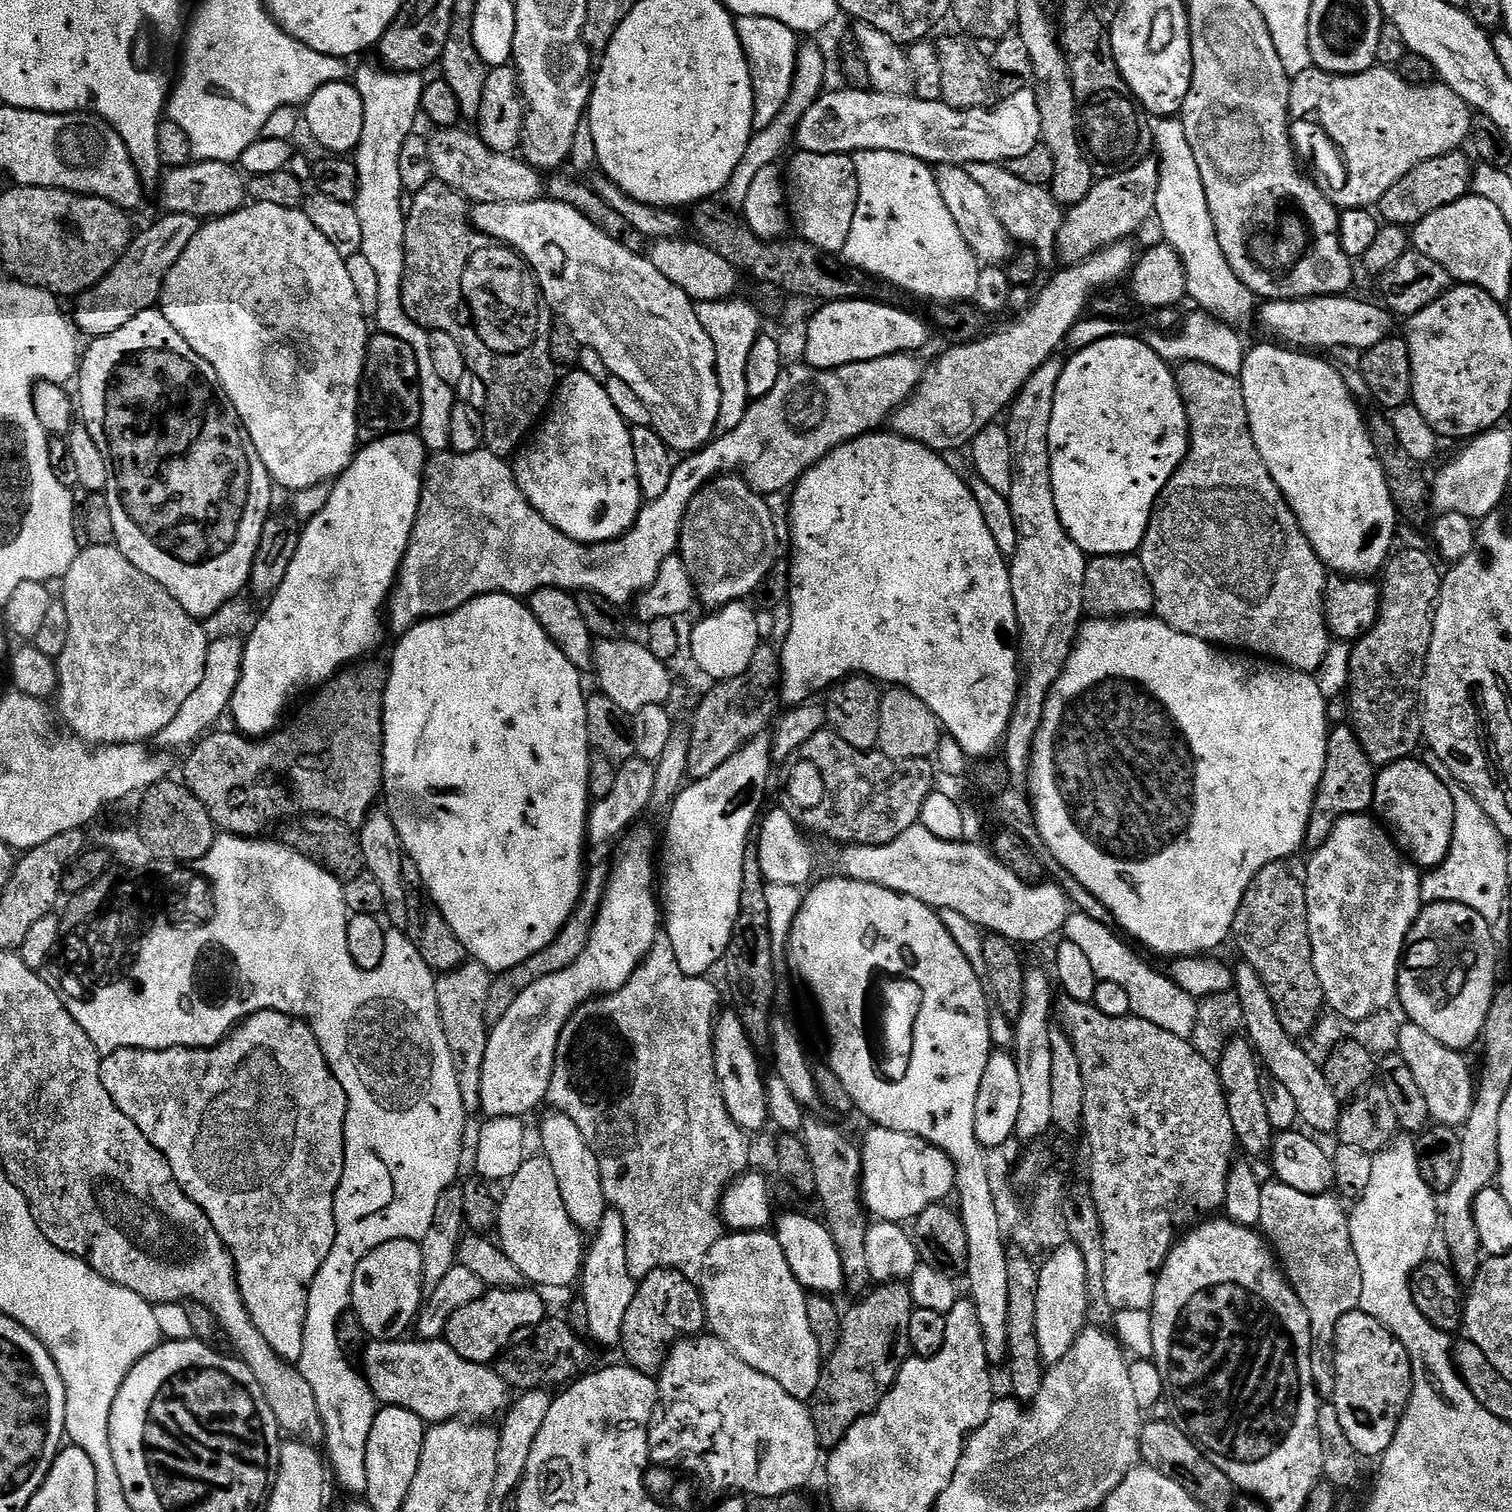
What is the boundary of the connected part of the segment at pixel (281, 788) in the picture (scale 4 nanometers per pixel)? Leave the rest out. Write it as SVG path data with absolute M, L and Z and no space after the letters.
M368 662L341 668L311 693L312 701L288 725L277 727L275 732L263 738L249 738L236 730L216 730L187 753L183 783L206 806L221 833L232 838L256 838L267 833L264 831L268 824L275 820L310 816L337 820L353 830L363 826L369 812L377 807L384 786L384 695L388 685L385 665L364 663Z

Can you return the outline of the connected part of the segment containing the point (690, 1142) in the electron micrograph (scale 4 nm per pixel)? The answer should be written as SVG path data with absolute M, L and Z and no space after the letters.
M667 934L657 936L654 946L649 950L647 958L634 970L634 974L616 992L606 996L597 996L581 1004L566 1022L562 1034L558 1038L554 1074L550 1082L547 1103L555 1111L566 1114L578 1130L582 1130L582 1138L594 1150L594 1158L598 1158L598 1170L602 1174L602 1190L604 1197L615 1211L622 1214L622 1222L626 1222L626 1258L630 1266L630 1274L643 1278L656 1268L673 1268L682 1275L696 1278L700 1275L700 1267L704 1265L706 1254L714 1242L722 1235L720 1218L720 1197L724 1189L736 1179L749 1171L748 1159L752 1156L752 1144L749 1133L741 1130L730 1118L726 1110L726 1102L722 1102L722 1094L718 1086L718 1078L714 1070L714 1046L712 1035L716 1029L716 1017L721 1011L720 996L711 984L711 979L702 976L688 976L678 966L674 958L674 946Z

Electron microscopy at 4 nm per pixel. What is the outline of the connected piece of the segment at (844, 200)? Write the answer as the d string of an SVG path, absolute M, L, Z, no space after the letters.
M797 151L796 157L786 164L786 191L791 223L798 231L799 239L810 242L815 248L833 254L843 253L846 238L850 238L850 222L854 222L854 210L858 206L858 174L856 162L848 154L810 154Z

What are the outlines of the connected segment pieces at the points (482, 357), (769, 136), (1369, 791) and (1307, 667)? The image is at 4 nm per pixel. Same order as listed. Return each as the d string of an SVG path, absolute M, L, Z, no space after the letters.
M432 179L422 190L418 190L411 197L404 217L404 277L402 278L402 306L406 314L419 328L426 328L429 332L441 332L450 334L454 342L462 349L462 358L466 362L469 372L473 372L482 378L488 395L488 405L483 410L484 414L484 448L490 454L511 457L529 439L530 433L541 423L542 417L549 411L554 399L554 393L558 387L558 366L550 358L550 330L554 323L553 313L549 305L542 299L540 285L536 283L536 277L520 253L509 248L507 244L482 234L472 224L470 219L470 204L459 192L450 190L441 180Z
M801 43L796 54L796 73L792 79L792 89L786 106L778 114L778 118L774 118L774 122L770 122L770 126L766 126L766 130L761 132L753 131L752 140L746 146L746 154L742 154L742 162L738 162L738 170L734 170L730 182L724 187L722 200L729 209L743 209L746 194L750 191L750 182L754 182L755 176L764 167L777 163L781 159L779 156L788 147L790 149L793 147L798 122L806 114L806 110L810 110L810 106L814 106L816 99L825 91L824 75L827 72L828 64L824 61L823 50L816 44Z
M1351 726L1333 727L1329 731L1326 766L1316 791L1316 800L1312 804L1312 817L1308 823L1306 844L1309 849L1321 848L1343 816L1359 816L1373 807L1377 771L1376 765L1370 762L1370 758L1366 758L1366 750L1362 750L1362 742L1358 742L1356 732Z
M1194 361L1181 363L1175 369L1175 373L1176 384L1180 388L1182 402L1188 415L1188 453L1156 500L1138 553L1142 566L1146 566L1146 578L1150 578L1150 586L1154 586L1155 615L1165 620L1174 630L1205 640L1208 644L1215 644L1221 649L1239 650L1244 654L1283 664L1285 668L1315 674L1320 671L1330 643L1328 623L1324 617L1324 591L1328 585L1329 569L1325 568L1318 558L1314 546L1310 546L1294 510L1288 505L1288 499L1284 497L1282 490L1278 490L1278 482L1270 478L1270 470L1266 470L1262 454L1258 454L1258 446L1254 446L1254 434L1250 434L1250 418L1246 414L1246 398L1242 394L1239 379L1235 375L1222 373L1212 366Z

